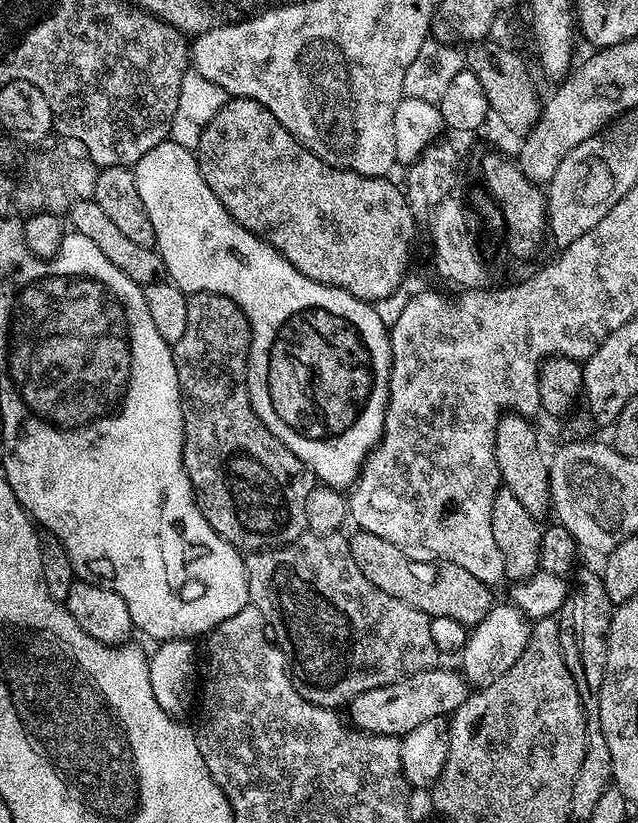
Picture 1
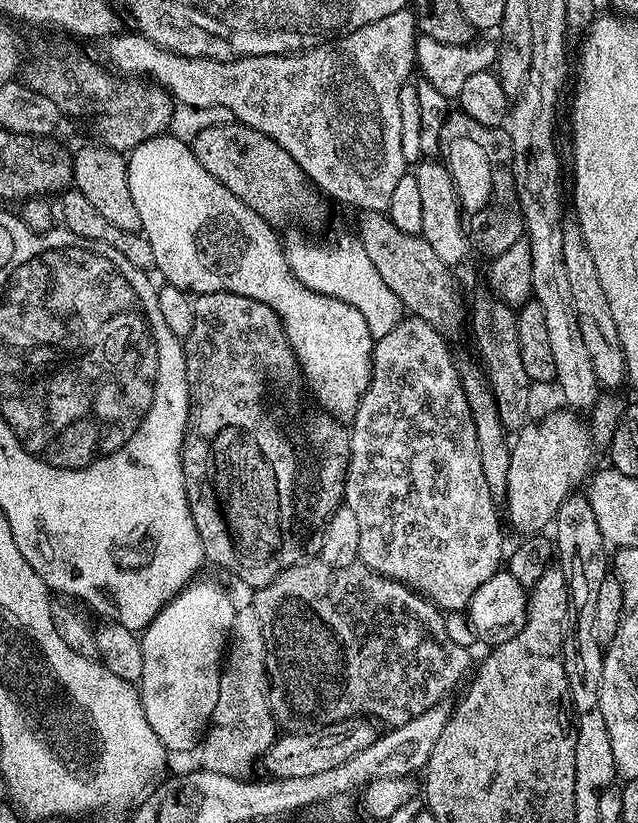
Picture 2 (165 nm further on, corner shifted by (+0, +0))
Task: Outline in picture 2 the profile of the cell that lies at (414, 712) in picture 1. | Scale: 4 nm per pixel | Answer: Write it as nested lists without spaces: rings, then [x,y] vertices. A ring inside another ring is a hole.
[[[351,716],[349,720],[341,720],[339,724],[326,724],[313,727],[313,732],[296,732],[293,736],[281,735],[275,744],[269,746],[262,757],[262,765],[269,777],[285,780],[286,778],[306,778],[314,774],[322,774],[322,770],[334,770],[334,766],[342,766],[354,754],[366,750],[376,741],[378,728],[371,719],[362,716]]]

